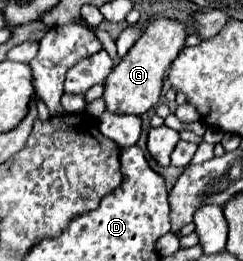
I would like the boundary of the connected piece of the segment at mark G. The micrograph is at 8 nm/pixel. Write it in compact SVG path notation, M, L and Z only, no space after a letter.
M161 18L149 24L149 28L143 32L143 36L133 44L133 48L125 54L125 58L111 70L111 74L105 80L105 110L117 116L123 114L135 114L141 116L147 110L155 108L161 96L163 80L167 74L167 68L177 58L185 44L185 26L177 20Z

